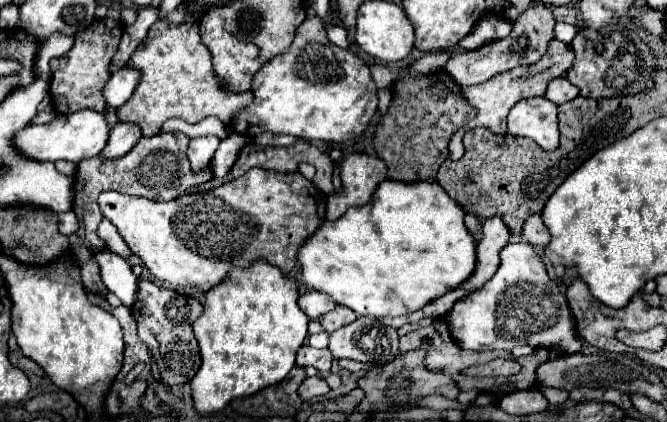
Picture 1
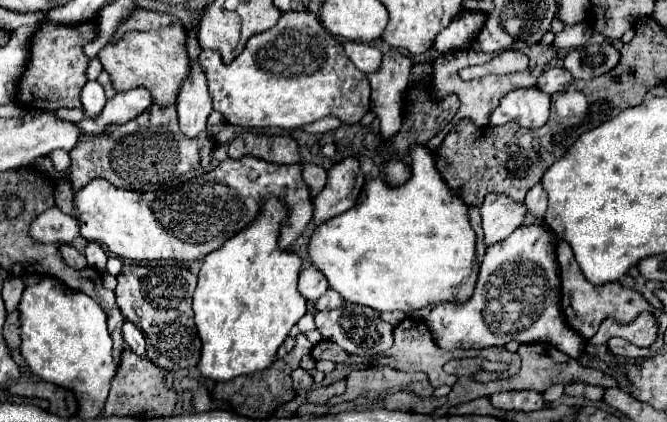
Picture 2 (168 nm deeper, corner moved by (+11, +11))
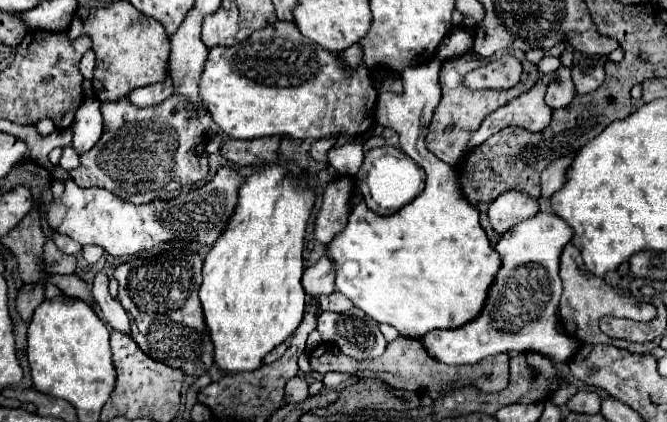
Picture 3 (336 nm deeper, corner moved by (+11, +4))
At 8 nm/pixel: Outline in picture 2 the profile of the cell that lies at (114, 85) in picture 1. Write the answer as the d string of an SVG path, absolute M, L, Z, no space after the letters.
M93 80L93 82L87 82L83 92L81 92L81 108L83 112L87 114L87 118L93 118L93 116L99 116L103 106L105 106L107 98L105 98L105 90L103 86Z

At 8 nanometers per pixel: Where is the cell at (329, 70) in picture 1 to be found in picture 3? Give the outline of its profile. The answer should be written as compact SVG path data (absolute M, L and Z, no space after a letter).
M295 23L269 25L253 33L245 43L233 47L209 49L205 73L201 77L201 97L213 121L231 139L255 139L267 135L291 135L299 139L321 139L337 133L361 137L373 125L373 107L377 99L375 83L363 63L363 47L357 43L341 53L327 51L303 37Z

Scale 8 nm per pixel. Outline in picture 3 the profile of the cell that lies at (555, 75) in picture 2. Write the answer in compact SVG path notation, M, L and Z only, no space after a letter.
M563 41L565 50L561 56L561 68L557 71L555 79L547 85L545 103L553 110L561 109L571 103L575 97L575 85L571 81L571 67L573 66L574 49L566 41Z

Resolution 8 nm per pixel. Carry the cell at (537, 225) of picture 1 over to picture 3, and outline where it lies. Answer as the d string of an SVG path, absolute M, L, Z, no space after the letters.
M571 155L569 159L559 159L557 163L553 163L553 167L549 167L549 171L545 171L545 175L541 175L541 199L549 199L555 191L563 187L563 177L567 167L571 165L571 159Z

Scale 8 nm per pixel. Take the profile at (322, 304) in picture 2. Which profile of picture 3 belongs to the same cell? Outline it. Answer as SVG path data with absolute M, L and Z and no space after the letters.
M333 291L331 295L325 295L319 299L319 309L321 311L335 311L335 313L343 313L349 311L353 305L349 303L349 299L345 295L341 295L339 291Z

